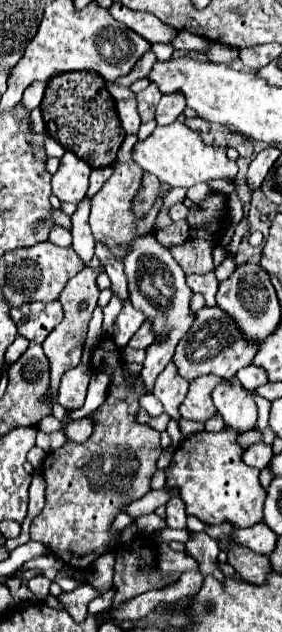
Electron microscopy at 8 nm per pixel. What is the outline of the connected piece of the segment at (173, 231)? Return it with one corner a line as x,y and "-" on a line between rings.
177,221
177,223
171,223
165,229
159,229
155,233
155,237
157,237
157,241
161,241
161,245
165,249
169,249
169,247
181,245
183,241
189,239
189,227
185,225
185,221

